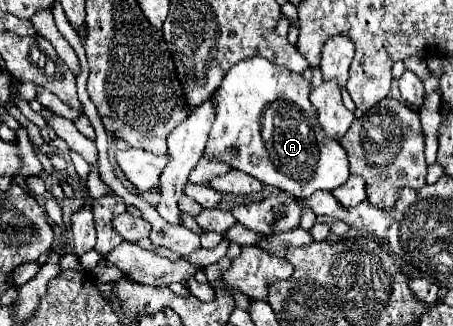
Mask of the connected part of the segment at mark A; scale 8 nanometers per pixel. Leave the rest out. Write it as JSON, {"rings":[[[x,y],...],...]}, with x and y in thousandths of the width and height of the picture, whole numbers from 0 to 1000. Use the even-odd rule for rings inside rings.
{"rings":[[[574,172],[525,190],[503,215],[490,264],[477,276],[481,325],[455,472],[486,479],[512,515],[640,589],[653,607],[684,607],[702,583],[751,577],[773,546],[768,472],[751,436],[706,399],[698,331],[680,288],[684,258],[662,227]],[[578,405],[587,405],[587,436],[596,436],[596,472]]]}

